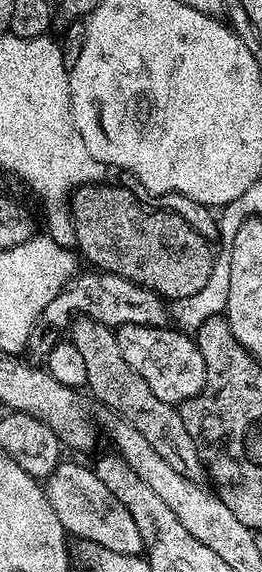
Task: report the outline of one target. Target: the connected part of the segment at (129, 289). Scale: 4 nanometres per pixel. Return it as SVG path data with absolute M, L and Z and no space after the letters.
M86 269L75 275L62 288L60 294L52 297L52 301L48 301L48 305L42 311L42 318L35 326L34 334L28 340L29 350L31 352L34 350L40 357L46 357L55 343L59 342L61 335L58 334L61 331L63 334L69 328L75 316L95 319L111 329L124 325L165 327L172 319L167 300L155 291L149 291L147 287L141 287L140 284L119 275L97 269Z

